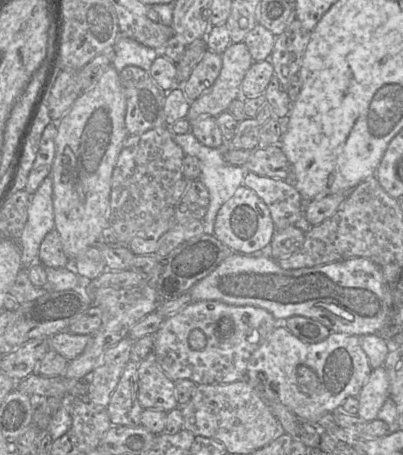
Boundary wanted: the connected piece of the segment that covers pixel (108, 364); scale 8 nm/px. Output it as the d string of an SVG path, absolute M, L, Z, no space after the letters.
M126 337L105 353L101 364L88 377L89 389L86 400L95 405L107 407L123 369L130 361L134 341Z

